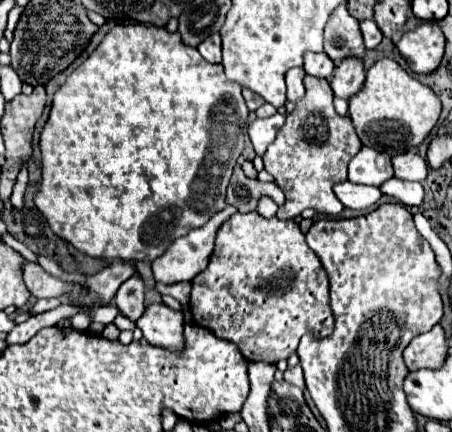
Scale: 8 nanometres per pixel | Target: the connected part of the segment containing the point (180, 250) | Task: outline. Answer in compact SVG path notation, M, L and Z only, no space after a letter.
M226 205L218 215L214 215L214 219L210 219L210 223L206 223L206 227L200 227L198 231L190 231L188 235L176 239L168 251L164 255L160 255L158 259L152 261L152 273L154 273L154 279L158 283L178 283L178 281L192 281L200 271L206 269L208 265L208 259L212 255L212 249L214 249L214 237L216 237L216 231L220 229L220 225L230 219L232 215L236 213L236 207L230 207Z

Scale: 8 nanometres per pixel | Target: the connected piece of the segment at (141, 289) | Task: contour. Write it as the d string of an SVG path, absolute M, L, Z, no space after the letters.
M134 275L130 277L128 281L124 281L114 297L114 303L118 307L118 311L126 317L130 317L132 321L136 321L146 305L144 305L144 293L146 293L146 283L140 275Z

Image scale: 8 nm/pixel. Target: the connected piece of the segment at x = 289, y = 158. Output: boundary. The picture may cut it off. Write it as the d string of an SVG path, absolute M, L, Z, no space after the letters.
M306 75L304 87L306 95L296 103L296 109L288 115L286 125L278 131L278 137L264 155L264 169L286 195L286 205L276 213L278 219L294 219L304 209L316 209L322 215L342 213L344 205L334 195L332 187L346 181L346 167L362 147L352 121L334 111L330 83Z

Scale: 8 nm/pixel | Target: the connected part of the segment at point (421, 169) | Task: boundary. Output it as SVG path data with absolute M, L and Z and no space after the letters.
M416 148L408 150L402 155L396 155L392 159L392 165L394 165L394 175L398 179L408 179L408 181L424 181L426 179L428 165L418 155Z

